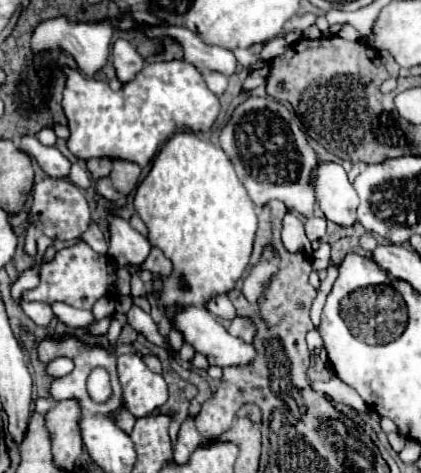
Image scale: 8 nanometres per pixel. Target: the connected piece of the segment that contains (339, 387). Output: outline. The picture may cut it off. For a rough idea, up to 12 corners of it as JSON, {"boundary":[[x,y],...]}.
{"boundary":[[339,378],[319,382],[317,390],[331,400],[369,412],[359,394]]}

